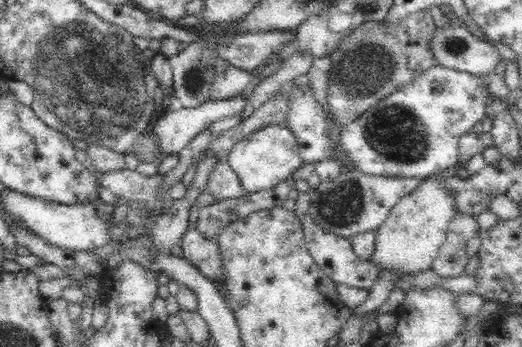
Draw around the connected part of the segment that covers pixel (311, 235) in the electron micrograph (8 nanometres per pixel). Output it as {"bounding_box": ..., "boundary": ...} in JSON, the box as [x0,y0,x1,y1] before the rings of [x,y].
{"bounding_box":[301,214,378,289],"boundary":[[[309,214],[301,216],[302,229],[304,232],[304,240],[307,249],[319,266],[319,269],[335,284],[347,284],[354,288],[371,289],[378,281],[378,270],[373,262],[357,257],[353,251],[352,244],[347,238],[341,238],[333,233],[327,233],[321,230],[319,225],[311,221]]]}

